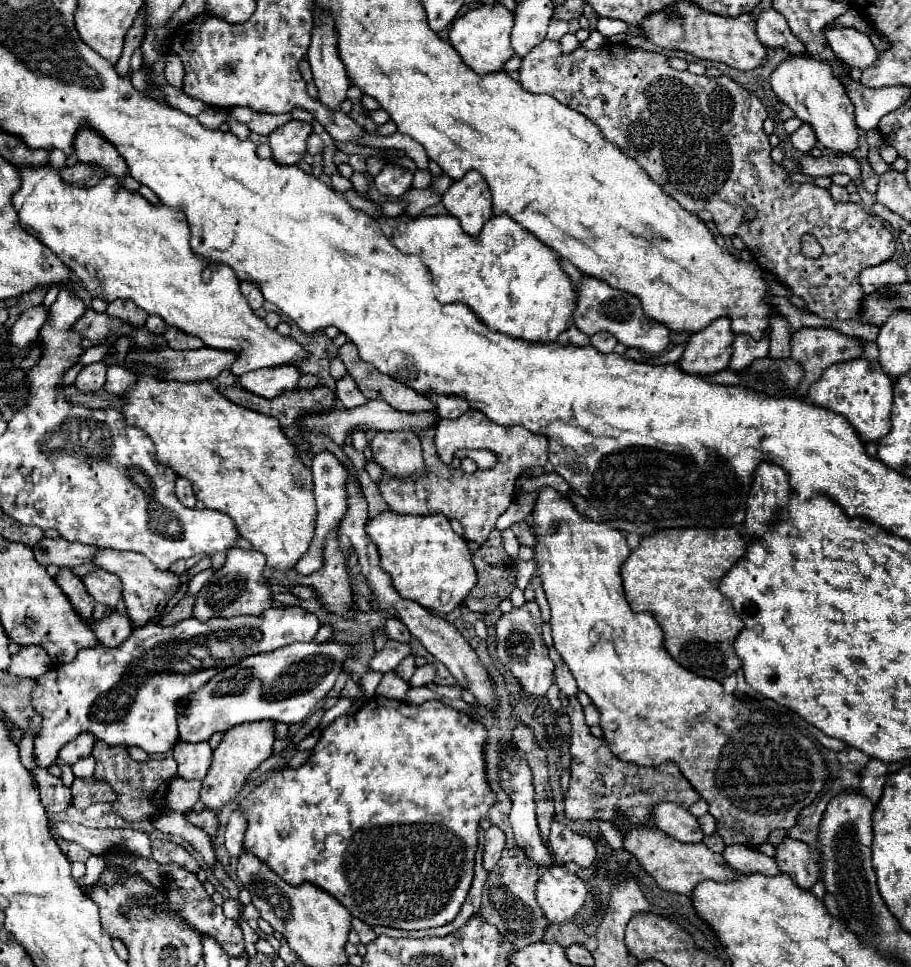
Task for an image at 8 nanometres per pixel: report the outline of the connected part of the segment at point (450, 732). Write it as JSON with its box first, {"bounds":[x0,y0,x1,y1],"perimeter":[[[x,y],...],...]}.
{"bounds":[238,697,494,929],"perimeter":[[[372,697],[368,699],[358,713],[354,715],[342,715],[332,725],[328,725],[322,731],[320,741],[314,747],[312,757],[296,767],[290,769],[288,765],[278,769],[270,779],[262,781],[250,795],[240,799],[238,809],[246,817],[246,833],[244,833],[244,849],[262,863],[266,863],[278,877],[282,877],[290,885],[302,885],[312,883],[320,887],[322,891],[328,891],[334,899],[338,899],[352,917],[374,925],[386,925],[396,929],[430,929],[440,927],[458,915],[470,883],[474,875],[474,853],[478,845],[478,823],[488,813],[488,809],[494,805],[494,793],[486,783],[486,769],[484,769],[484,741],[486,741],[486,729],[472,721],[462,711],[452,709],[450,705],[442,701],[426,701],[422,705],[408,705],[404,701],[394,701],[386,697]]]}

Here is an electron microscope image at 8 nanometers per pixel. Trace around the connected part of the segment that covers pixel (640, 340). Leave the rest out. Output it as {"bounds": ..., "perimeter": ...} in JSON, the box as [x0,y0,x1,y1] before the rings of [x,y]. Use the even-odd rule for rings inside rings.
{"bounds":[572,277,670,353],"perimeter":[[[584,277],[582,283],[576,287],[576,293],[578,293],[578,307],[574,311],[572,321],[586,335],[608,331],[626,347],[644,349],[648,353],[662,353],[670,345],[670,331],[666,329],[666,325],[656,323],[642,313],[638,297],[626,291],[612,289],[608,283],[592,277]]]}

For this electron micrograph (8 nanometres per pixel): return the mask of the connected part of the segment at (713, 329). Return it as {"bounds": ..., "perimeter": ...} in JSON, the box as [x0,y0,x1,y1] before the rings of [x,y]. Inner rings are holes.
{"bounds":[680,317,734,375],"perimeter":[[[720,317],[706,329],[694,333],[680,357],[680,369],[690,375],[712,375],[728,369],[734,333],[730,319]]]}

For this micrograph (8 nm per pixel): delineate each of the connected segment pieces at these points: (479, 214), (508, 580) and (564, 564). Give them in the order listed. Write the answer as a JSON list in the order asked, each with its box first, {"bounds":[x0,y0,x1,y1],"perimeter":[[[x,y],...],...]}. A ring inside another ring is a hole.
[{"bounds":[442,171,492,235],"perimeter":[[[470,171],[460,181],[454,181],[452,187],[442,195],[442,203],[450,211],[450,215],[454,215],[460,221],[462,229],[468,235],[478,235],[482,225],[492,217],[492,195],[484,177],[478,171]]]},{"bounds":[464,529,516,613],"perimeter":[[[494,529],[488,541],[480,545],[472,561],[478,571],[478,583],[464,605],[474,613],[488,613],[496,609],[500,601],[508,599],[516,587],[516,563],[504,551],[498,529]]]},{"bounds":[532,487,830,849],"perimeter":[[[550,487],[540,491],[532,517],[532,531],[538,539],[534,559],[538,561],[540,579],[552,611],[554,647],[570,667],[578,689],[584,691],[598,709],[600,727],[612,753],[620,761],[638,765],[676,763],[700,797],[708,801],[710,815],[716,819],[724,845],[738,843],[756,849],[768,841],[770,831],[794,827],[800,811],[818,797],[830,777],[816,745],[798,729],[790,729],[766,713],[758,711],[756,719],[756,711],[742,705],[736,695],[726,693],[718,681],[698,677],[670,657],[658,623],[652,617],[630,611],[624,597],[620,567],[628,559],[630,549],[620,531],[582,517],[570,499]],[[554,519],[560,521],[558,531],[552,529]]]}]

